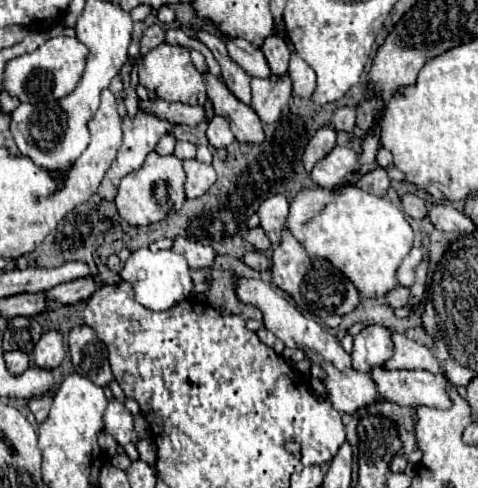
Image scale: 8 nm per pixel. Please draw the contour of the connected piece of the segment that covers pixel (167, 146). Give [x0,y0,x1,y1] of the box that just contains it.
[156,134,176,156]

